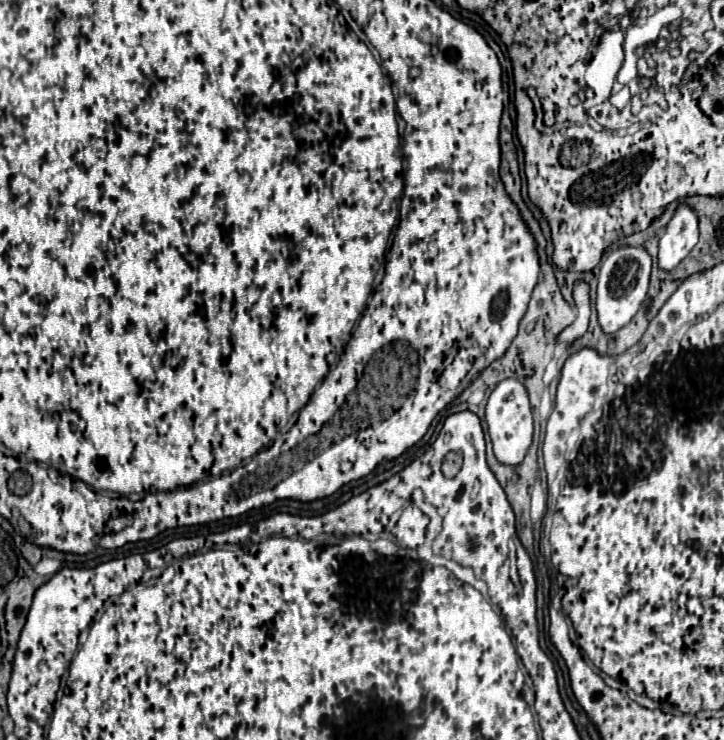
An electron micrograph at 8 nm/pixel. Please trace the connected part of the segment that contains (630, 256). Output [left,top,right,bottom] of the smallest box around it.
[596,245,652,333]

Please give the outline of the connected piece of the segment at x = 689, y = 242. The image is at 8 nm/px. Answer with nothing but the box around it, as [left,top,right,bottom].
[658,203,698,271]

